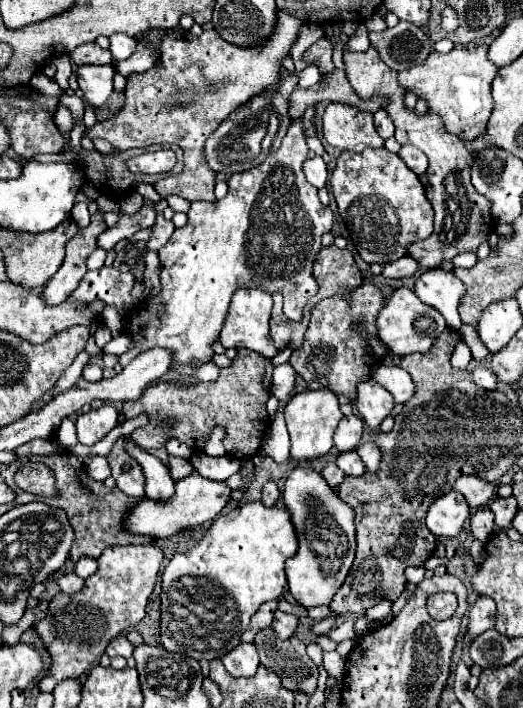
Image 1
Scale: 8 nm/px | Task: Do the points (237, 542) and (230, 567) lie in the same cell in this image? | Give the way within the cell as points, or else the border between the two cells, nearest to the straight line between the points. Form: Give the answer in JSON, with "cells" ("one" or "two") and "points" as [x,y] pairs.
{"cells":"one","points":[[234,551]]}

